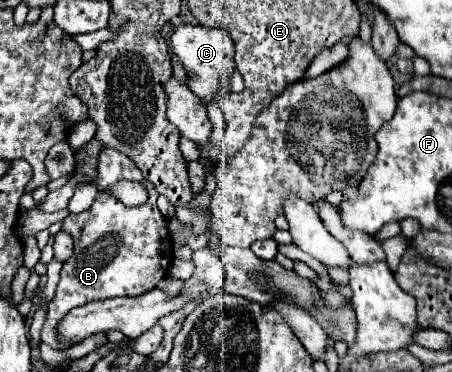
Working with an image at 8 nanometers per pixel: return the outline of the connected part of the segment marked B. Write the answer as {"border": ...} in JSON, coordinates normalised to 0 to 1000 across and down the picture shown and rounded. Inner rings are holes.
{"border":[[[230,398],[221,409],[212,484],[204,484],[204,495],[221,511],[221,527],[212,527],[208,548],[190,570],[159,575],[137,591],[142,624],[150,624],[164,645],[164,688],[137,715],[124,796],[106,823],[106,860],[93,882],[93,919],[111,925],[115,935],[128,935],[124,871],[150,833],[204,806],[235,806],[257,796],[310,796],[310,785],[332,785],[367,742],[381,704],[372,591],[354,575],[345,554],[350,516],[279,414],[265,414],[248,398]],[[274,478],[314,489],[323,500],[327,511],[323,548],[279,559],[257,532],[230,522],[230,511],[243,495]]]}

